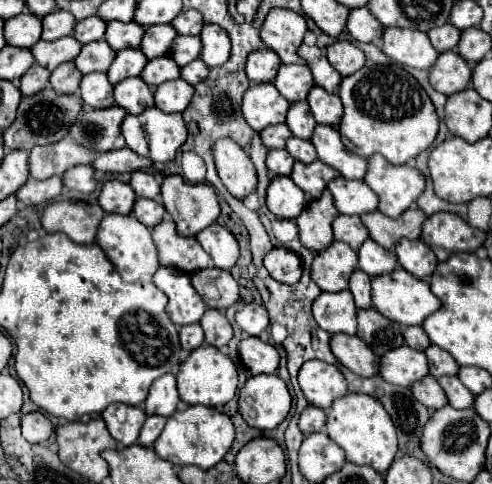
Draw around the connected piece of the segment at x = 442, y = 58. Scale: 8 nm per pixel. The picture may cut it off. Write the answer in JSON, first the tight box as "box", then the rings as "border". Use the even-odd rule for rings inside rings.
{"box":[430,51,472,95],"border":[[[456,51],[440,53],[438,61],[430,69],[430,85],[444,95],[460,93],[460,89],[468,87],[470,79],[472,71]]]}

